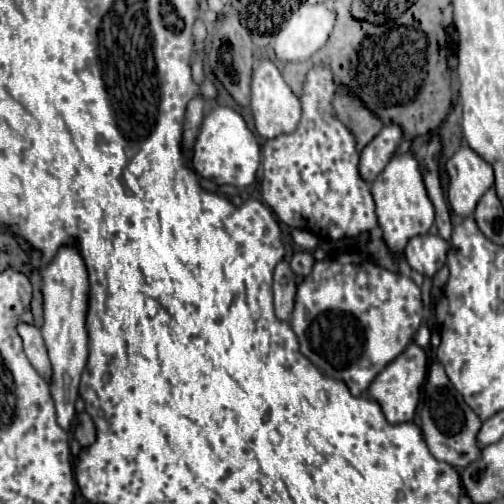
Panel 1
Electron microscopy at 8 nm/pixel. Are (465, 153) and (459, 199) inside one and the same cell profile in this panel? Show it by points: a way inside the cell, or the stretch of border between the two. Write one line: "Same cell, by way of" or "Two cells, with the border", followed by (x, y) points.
Same cell, by way of (463, 163), (458, 184)

